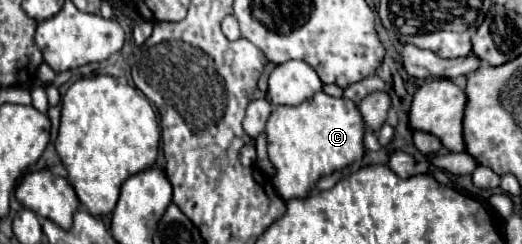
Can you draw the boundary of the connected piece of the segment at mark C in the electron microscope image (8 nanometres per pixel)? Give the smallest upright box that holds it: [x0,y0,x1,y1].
[267,92,365,202]

